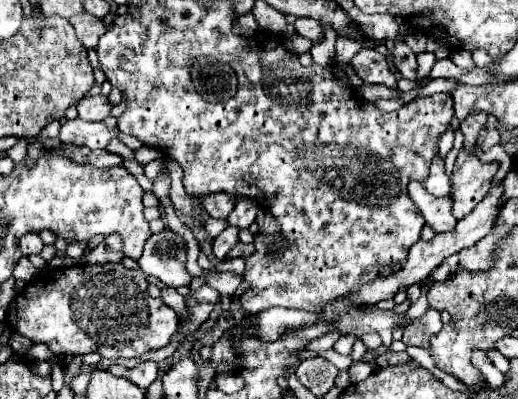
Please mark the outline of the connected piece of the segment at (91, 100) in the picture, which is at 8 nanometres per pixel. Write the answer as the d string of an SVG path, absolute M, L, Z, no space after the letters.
M87 95L77 103L79 119L83 121L103 121L111 113L111 105L103 95Z

